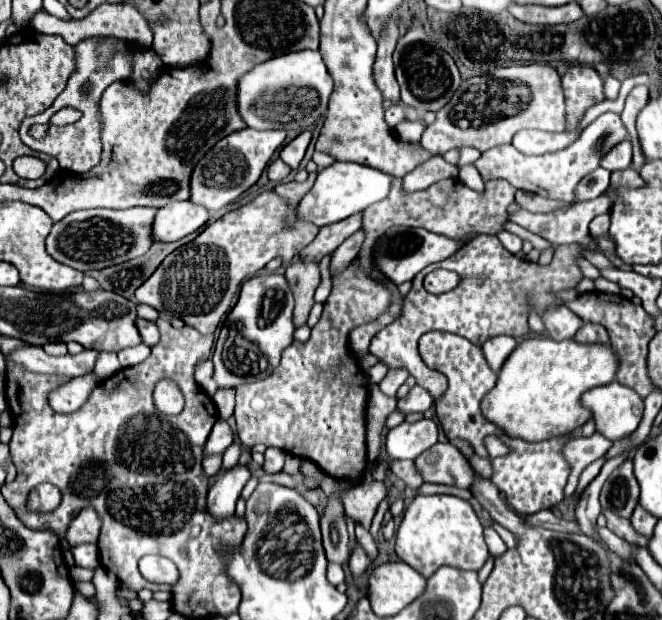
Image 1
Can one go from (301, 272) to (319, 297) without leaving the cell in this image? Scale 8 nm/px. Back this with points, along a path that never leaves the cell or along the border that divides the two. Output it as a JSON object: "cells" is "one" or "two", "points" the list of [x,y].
{"cells":"two","points":[[316,303],[314,302],[314,293],[320,284],[319,265]]}

